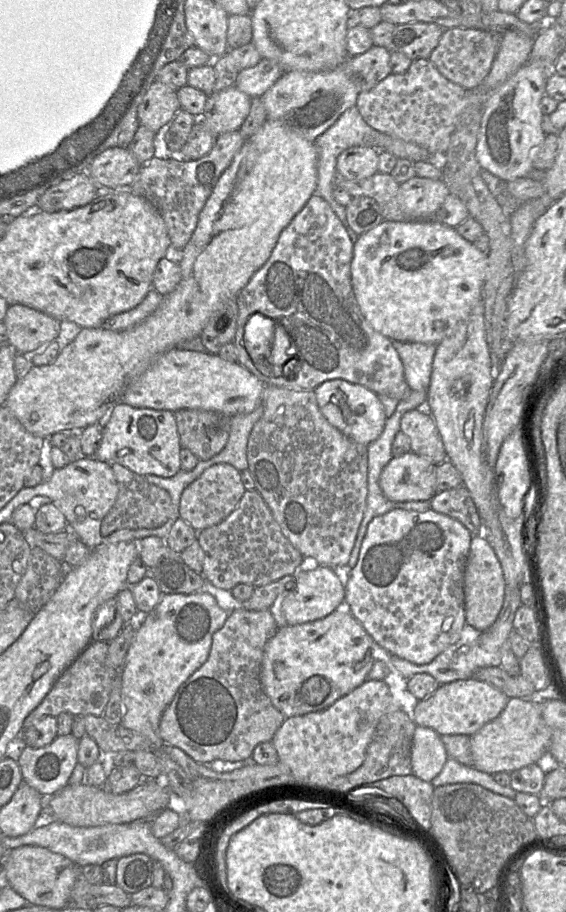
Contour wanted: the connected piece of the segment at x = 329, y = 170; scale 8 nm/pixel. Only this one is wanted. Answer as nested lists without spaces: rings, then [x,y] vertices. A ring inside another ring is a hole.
[[[356,105],[345,110],[335,121],[333,125],[331,125],[324,133],[316,138],[314,141],[314,145],[317,152],[317,188],[316,194],[321,196],[325,201],[328,202],[334,213],[340,219],[340,221],[345,226],[351,240],[353,243],[356,243],[359,236],[354,232],[351,228],[346,214],[346,207],[339,204],[333,194],[333,189],[335,186],[335,179],[337,177],[336,170],[336,161],[339,154],[347,148],[352,146],[365,146],[365,147],[373,147],[378,148],[378,137],[381,132],[370,127],[360,112],[358,111]]]

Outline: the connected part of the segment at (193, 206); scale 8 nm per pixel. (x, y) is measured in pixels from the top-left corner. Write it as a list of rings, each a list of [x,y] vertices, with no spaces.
[[[239,130],[227,132],[217,136],[211,151],[201,158],[177,160],[152,157],[141,166],[138,177],[127,190],[154,205],[164,220],[171,245],[176,249],[183,250],[190,240],[214,186],[244,142]]]

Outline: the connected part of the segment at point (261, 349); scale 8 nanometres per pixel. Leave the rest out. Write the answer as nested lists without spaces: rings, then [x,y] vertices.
[[[254,313],[247,321],[244,331],[244,344],[254,365],[261,368],[271,354],[274,339],[275,321],[260,313]]]

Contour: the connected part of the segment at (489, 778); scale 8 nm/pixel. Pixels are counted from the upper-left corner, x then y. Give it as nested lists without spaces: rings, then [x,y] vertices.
[[[453,758],[447,759],[446,763],[444,764],[443,769],[441,772],[431,781],[431,784],[434,787],[443,786],[447,784],[456,784],[456,783],[474,783],[478,784],[496,794],[508,797],[510,799],[515,799],[516,791],[512,787],[503,787],[499,785],[493,778],[492,774],[488,774],[486,772],[482,772],[477,770],[473,766],[466,766],[464,764],[461,764],[457,760]]]

